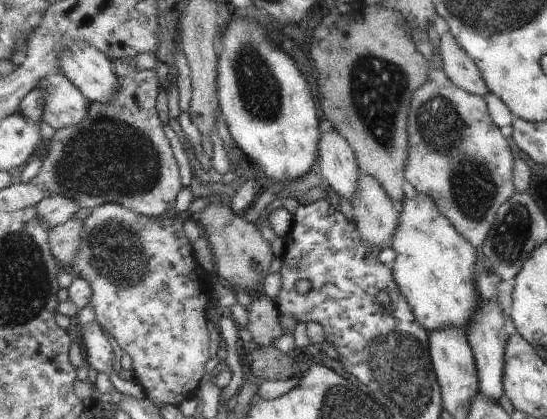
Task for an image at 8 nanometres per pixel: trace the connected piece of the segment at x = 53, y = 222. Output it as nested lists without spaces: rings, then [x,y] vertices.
[[[54,195],[45,198],[37,206],[37,213],[41,221],[48,225],[48,229],[54,229],[73,220],[80,209],[81,206],[72,199]]]

